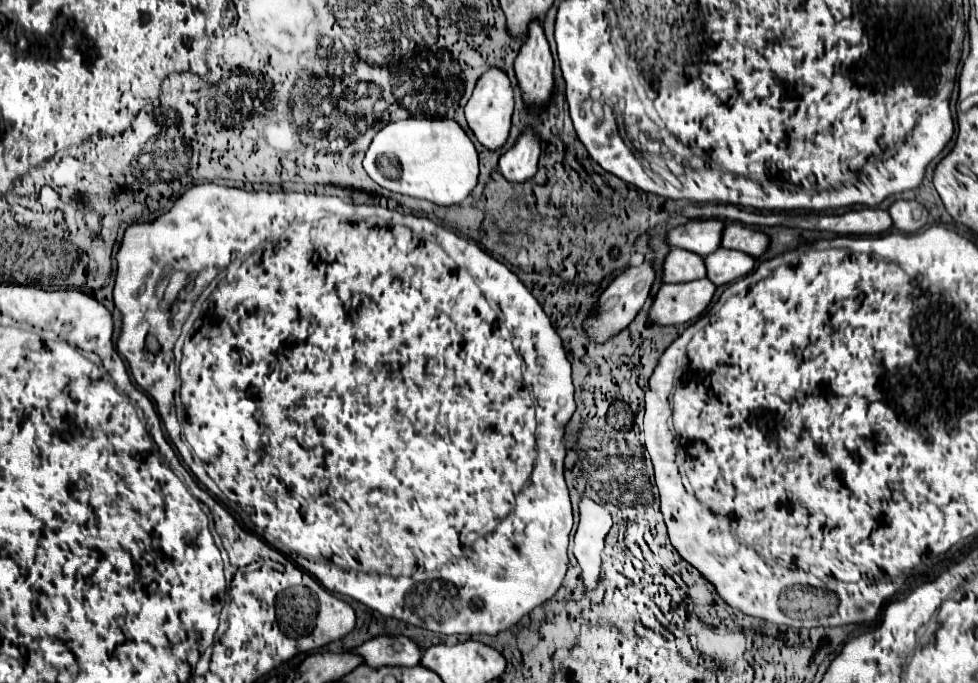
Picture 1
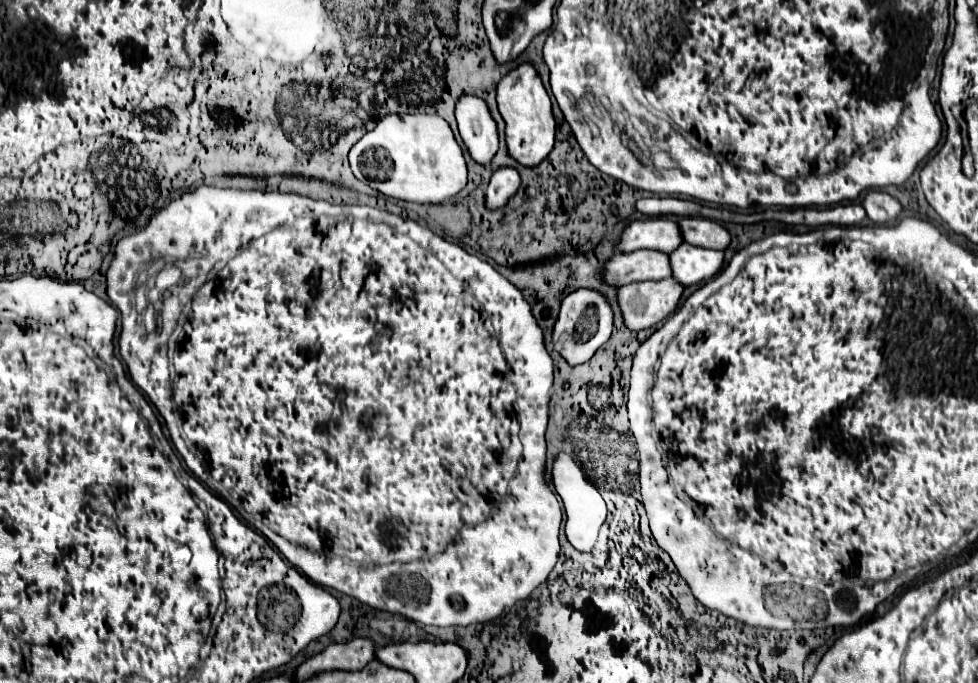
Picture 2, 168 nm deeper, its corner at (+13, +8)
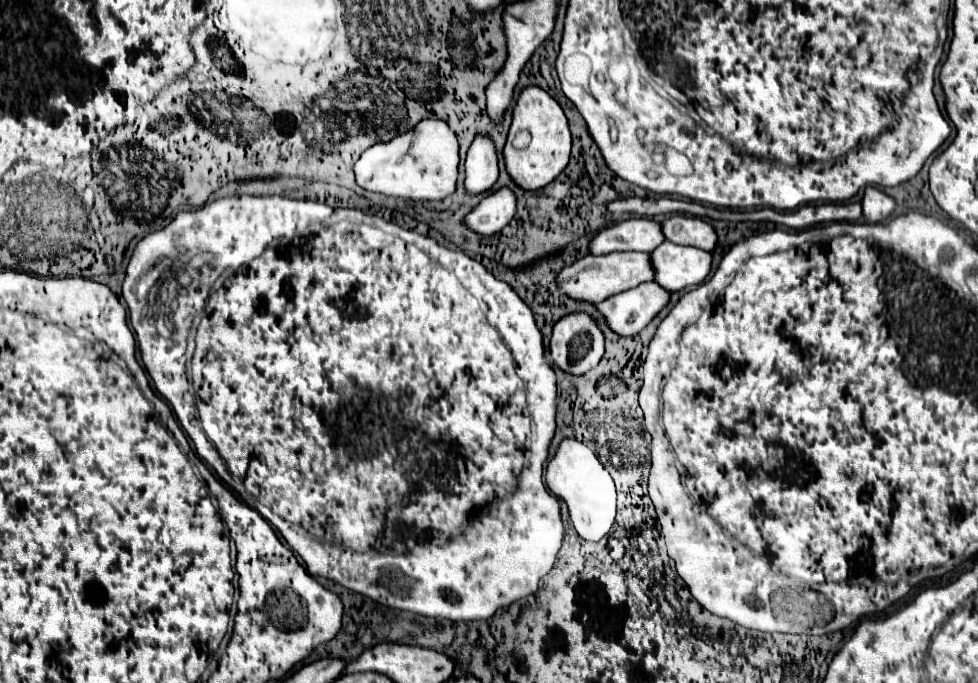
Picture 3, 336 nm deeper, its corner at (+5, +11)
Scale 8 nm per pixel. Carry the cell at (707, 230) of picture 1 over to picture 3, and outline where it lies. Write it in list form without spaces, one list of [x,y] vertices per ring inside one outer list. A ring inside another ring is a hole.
[[[633,217],[601,229],[589,243],[589,253],[605,255],[613,251],[643,251],[649,253],[665,241],[661,227],[653,219]]]

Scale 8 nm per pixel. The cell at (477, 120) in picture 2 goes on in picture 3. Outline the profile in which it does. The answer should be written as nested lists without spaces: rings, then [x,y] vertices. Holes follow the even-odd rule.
[[[477,137],[467,151],[465,159],[465,191],[467,195],[479,195],[493,187],[497,181],[497,155],[489,137]]]

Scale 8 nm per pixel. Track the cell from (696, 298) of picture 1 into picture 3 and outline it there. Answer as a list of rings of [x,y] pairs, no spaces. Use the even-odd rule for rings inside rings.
[[[647,281],[635,289],[613,295],[595,307],[603,315],[607,327],[613,333],[623,337],[633,337],[667,303],[669,303],[669,293],[661,289],[655,281]]]

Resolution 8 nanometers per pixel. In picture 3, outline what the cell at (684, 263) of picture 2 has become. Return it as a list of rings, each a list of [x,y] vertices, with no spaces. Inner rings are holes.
[[[667,241],[653,249],[649,257],[653,259],[653,281],[669,293],[699,285],[711,273],[711,253],[695,247],[683,247]]]

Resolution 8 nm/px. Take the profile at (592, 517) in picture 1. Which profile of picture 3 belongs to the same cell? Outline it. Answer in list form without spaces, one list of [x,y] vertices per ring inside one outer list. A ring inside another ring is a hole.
[[[563,439],[547,465],[545,481],[551,493],[565,501],[571,523],[581,539],[599,541],[603,535],[609,533],[617,511],[615,483],[609,471],[599,463],[597,455],[585,443],[577,439]]]

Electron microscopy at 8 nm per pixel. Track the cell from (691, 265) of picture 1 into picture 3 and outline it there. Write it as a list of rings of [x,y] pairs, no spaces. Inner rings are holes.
[[[607,253],[599,257],[587,255],[563,267],[557,275],[557,285],[561,293],[567,295],[569,299],[595,305],[605,301],[611,295],[617,295],[625,289],[633,289],[651,279],[653,279],[653,267],[649,261],[649,253]]]

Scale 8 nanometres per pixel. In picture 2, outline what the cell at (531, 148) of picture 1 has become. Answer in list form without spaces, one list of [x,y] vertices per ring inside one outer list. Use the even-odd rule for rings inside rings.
[[[501,166],[493,172],[491,182],[487,186],[487,206],[489,208],[501,208],[521,186],[521,176],[513,166]]]

